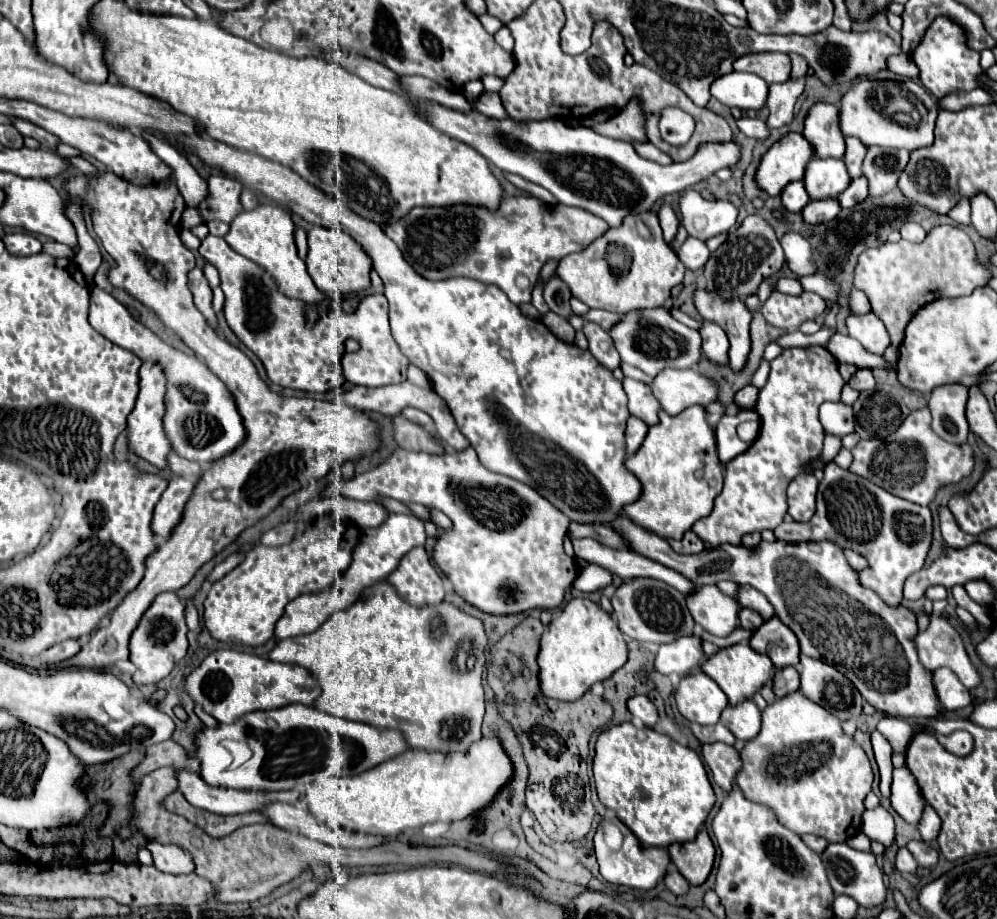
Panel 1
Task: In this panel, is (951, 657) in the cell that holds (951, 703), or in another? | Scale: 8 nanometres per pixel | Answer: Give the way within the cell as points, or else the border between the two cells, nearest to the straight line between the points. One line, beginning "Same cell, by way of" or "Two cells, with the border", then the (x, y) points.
Two cells, with the border (934, 672), (939, 668), (949, 667), (956, 673), (958, 679), (966, 686), (966, 689), (969, 690)

